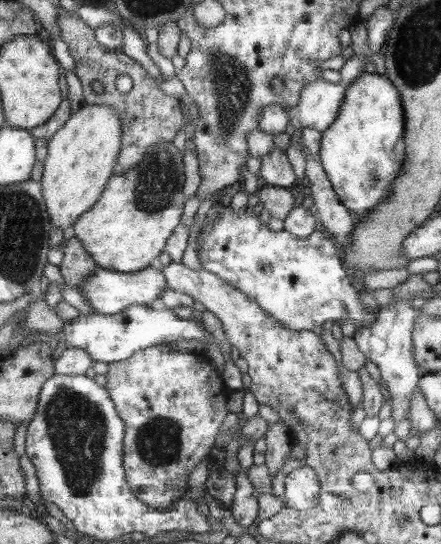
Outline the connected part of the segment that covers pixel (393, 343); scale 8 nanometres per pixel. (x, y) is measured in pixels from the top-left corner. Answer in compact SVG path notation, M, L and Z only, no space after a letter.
M391 300L378 310L370 328L355 332L353 339L366 360L378 367L380 379L386 384L389 394L391 417L394 424L406 418L412 393L416 391L422 373L417 368L412 352L412 331L417 310L410 307L410 300Z

